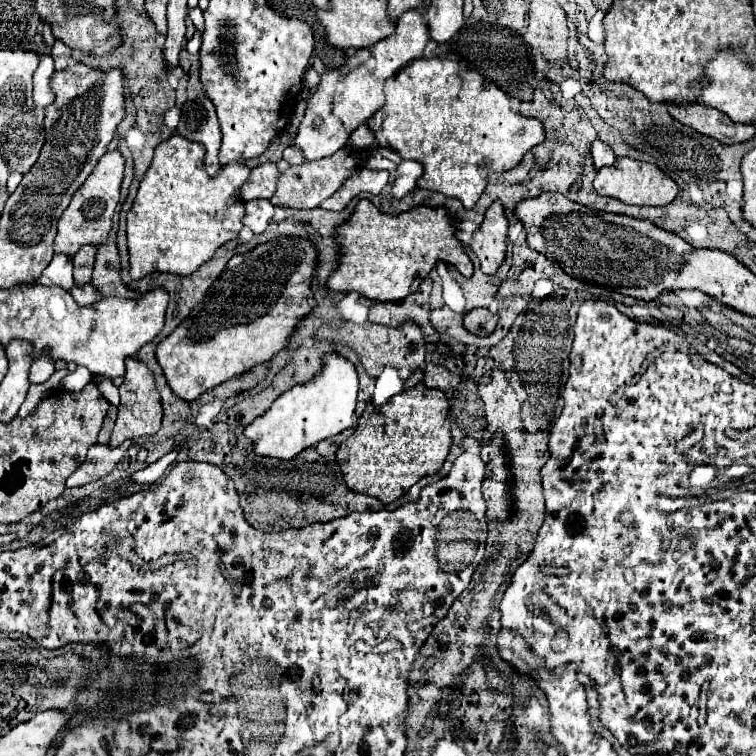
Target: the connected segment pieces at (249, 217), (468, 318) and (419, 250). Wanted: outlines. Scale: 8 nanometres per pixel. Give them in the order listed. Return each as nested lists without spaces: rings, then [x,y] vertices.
[[[253,199],[245,203],[245,215],[243,215],[243,225],[249,227],[255,235],[263,233],[267,223],[271,221],[275,213],[275,207],[267,199]]]
[[[473,309],[469,313],[465,313],[465,327],[467,331],[479,335],[479,337],[487,337],[493,333],[493,329],[497,327],[499,315],[489,311],[489,309]]]
[[[361,199],[349,221],[337,229],[341,265],[329,277],[327,287],[331,291],[357,291],[375,301],[401,301],[419,289],[437,263],[449,263],[463,277],[471,277],[473,263],[455,231],[457,219],[445,207],[417,207],[399,215],[385,215],[371,201]]]

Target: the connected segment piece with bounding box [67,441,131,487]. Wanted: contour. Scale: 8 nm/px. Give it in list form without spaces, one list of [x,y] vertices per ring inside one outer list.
[[[125,441],[121,447],[111,449],[109,445],[93,445],[87,453],[85,463],[67,479],[67,487],[83,487],[91,481],[97,481],[105,475],[109,475],[115,465],[121,461],[121,457],[125,455],[127,447],[131,445],[131,441]]]

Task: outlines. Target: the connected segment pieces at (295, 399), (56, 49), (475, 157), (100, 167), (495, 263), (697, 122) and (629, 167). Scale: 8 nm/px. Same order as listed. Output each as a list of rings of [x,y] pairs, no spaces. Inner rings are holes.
[[[331,353],[325,357],[323,371],[305,385],[291,387],[275,399],[269,411],[257,417],[243,429],[243,435],[253,443],[255,455],[295,459],[301,451],[317,445],[323,439],[343,433],[355,425],[355,401],[357,401],[357,371],[353,363]]]
[[[56,40],[51,50],[55,70],[64,70],[69,66],[69,63],[72,63],[71,53],[71,48],[67,47],[62,41]]]
[[[447,57],[415,59],[405,65],[385,83],[385,105],[375,113],[375,117],[371,117],[371,121],[367,121],[367,125],[373,129],[381,147],[389,147],[403,159],[415,159],[425,165],[421,181],[417,183],[421,189],[455,197],[467,209],[471,209],[481,197],[491,171],[505,173],[513,169],[521,163],[529,149],[543,143],[547,137],[543,123],[515,111],[511,97],[507,97],[497,85],[491,85],[483,77],[461,69],[457,61]]]
[[[119,151],[105,153],[99,163],[93,167],[93,173],[85,179],[85,183],[79,187],[79,191],[71,197],[69,207],[63,211],[63,215],[57,221],[57,237],[55,237],[55,253],[63,255],[75,255],[81,245],[99,245],[107,239],[111,231],[111,217],[119,203],[119,187],[123,181],[123,167],[125,161]]]
[[[495,201],[485,215],[481,229],[471,239],[471,249],[481,261],[485,275],[495,275],[507,253],[507,227],[509,221],[499,201]]]
[[[669,105],[669,113],[683,125],[689,125],[707,137],[713,137],[723,145],[743,143],[755,135],[753,125],[731,125],[723,113],[705,105]]]
[[[619,157],[615,165],[597,171],[593,187],[599,195],[619,199],[627,205],[669,205],[679,193],[679,185],[671,177],[667,177],[657,165],[641,163],[629,157]]]

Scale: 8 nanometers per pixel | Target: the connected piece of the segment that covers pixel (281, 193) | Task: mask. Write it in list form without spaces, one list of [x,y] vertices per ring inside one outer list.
[[[345,145],[331,157],[323,157],[319,161],[303,161],[299,165],[291,165],[287,171],[281,171],[277,179],[277,189],[269,199],[275,207],[291,207],[291,209],[315,209],[321,201],[329,199],[345,179],[349,179],[365,161],[365,151],[355,145]]]

